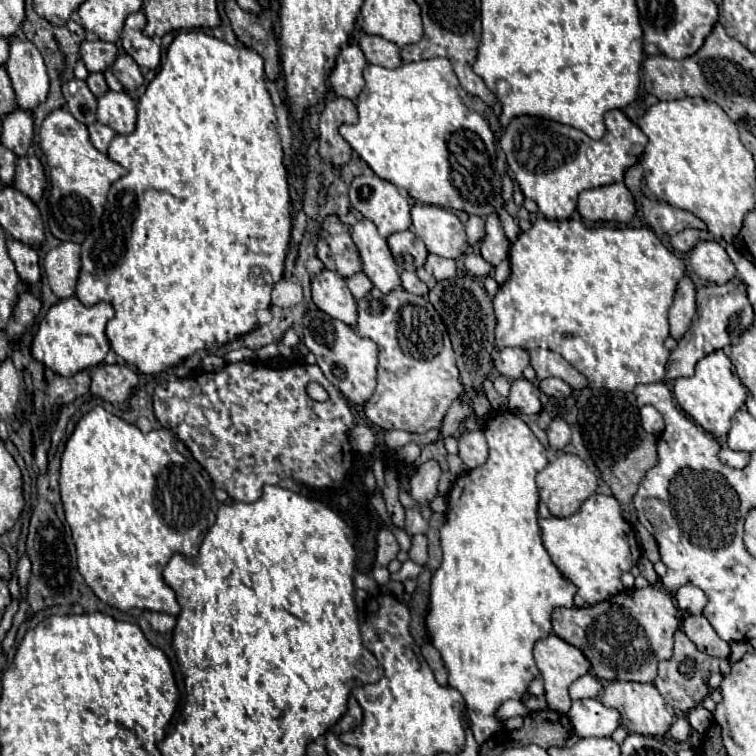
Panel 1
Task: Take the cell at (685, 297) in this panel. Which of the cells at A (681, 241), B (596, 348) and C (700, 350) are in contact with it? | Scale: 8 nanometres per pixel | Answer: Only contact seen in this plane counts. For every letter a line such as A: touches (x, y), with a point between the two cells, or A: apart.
A: apart
B: touches (672, 305)
C: touches (695, 314)

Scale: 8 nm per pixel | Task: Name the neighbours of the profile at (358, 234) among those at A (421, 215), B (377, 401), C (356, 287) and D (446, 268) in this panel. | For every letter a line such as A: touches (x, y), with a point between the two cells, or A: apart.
A: apart
B: touches (383, 292)
C: touches (369, 278)
D: apart

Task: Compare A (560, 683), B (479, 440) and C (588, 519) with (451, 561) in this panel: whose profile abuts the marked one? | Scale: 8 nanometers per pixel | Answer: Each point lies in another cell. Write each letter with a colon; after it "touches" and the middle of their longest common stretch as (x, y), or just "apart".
A: touches (533, 654)
B: touches (488, 451)
C: touches (554, 563)

